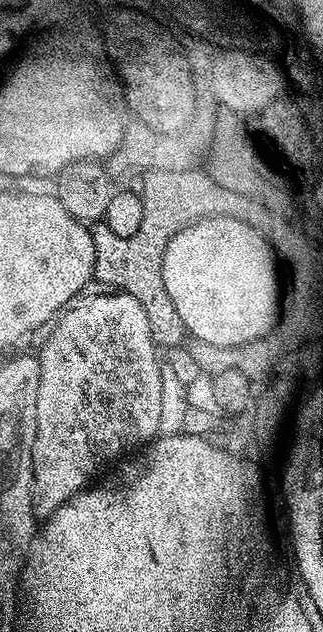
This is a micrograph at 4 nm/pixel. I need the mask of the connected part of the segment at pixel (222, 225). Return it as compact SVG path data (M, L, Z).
M211 216L207 220L197 221L196 224L186 224L182 227L181 231L170 235L167 246L165 247L165 253L163 254L163 266L161 267L159 284L164 292L171 294L171 302L183 322L185 331L194 341L210 344L215 347L241 348L253 340L269 335L278 323L279 313L277 314L276 310L273 309L273 299L277 296L277 264L273 261L273 256L275 257L274 249L254 225L248 224L244 220L237 220L234 216L231 218Z

